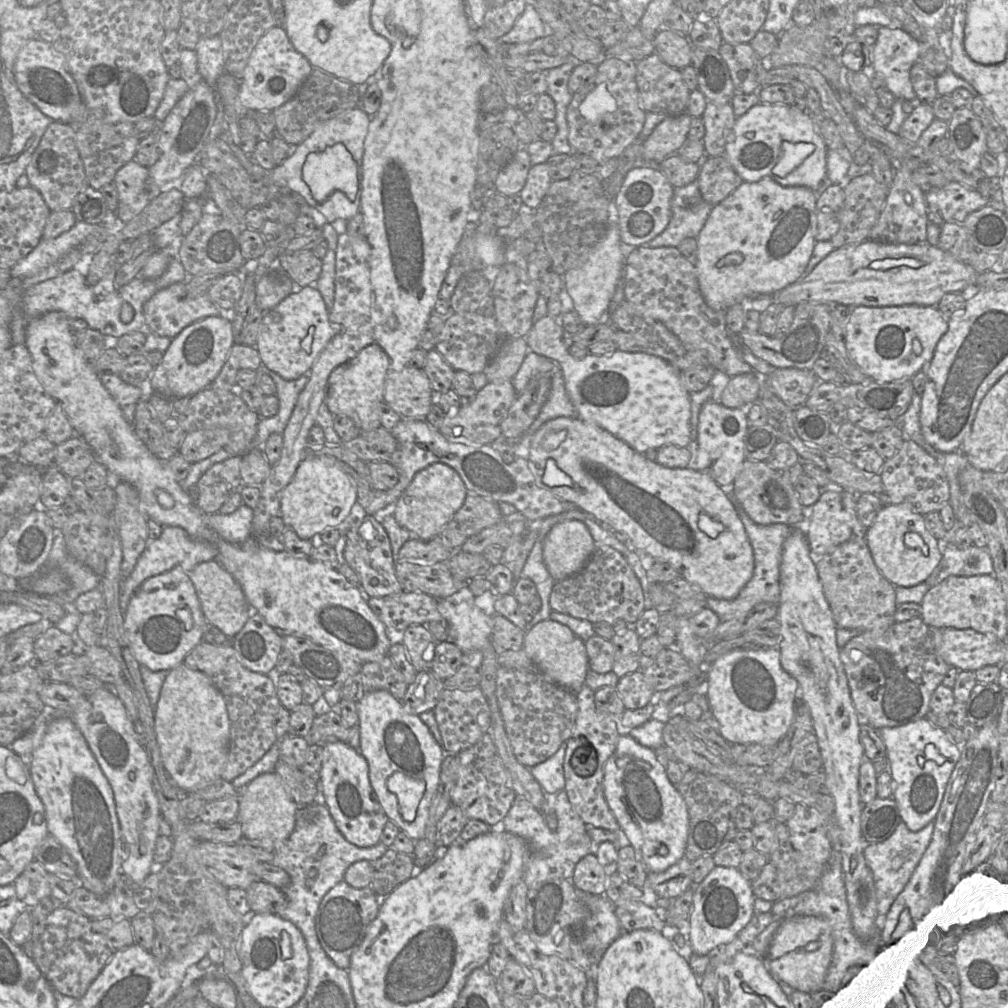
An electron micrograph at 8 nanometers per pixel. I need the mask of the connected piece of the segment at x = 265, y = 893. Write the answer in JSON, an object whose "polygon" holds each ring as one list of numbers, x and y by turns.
{"polygon":[[257,880,246,889,247,900,256,914,280,913,286,906,287,898,283,890,263,880]]}

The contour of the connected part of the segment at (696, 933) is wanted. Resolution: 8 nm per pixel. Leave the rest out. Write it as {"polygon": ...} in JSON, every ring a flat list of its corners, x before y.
{"polygon":[[716,865,697,885,693,885,693,910,690,915,689,942,696,955,708,955,712,950,729,944,749,924,755,915,751,882,737,868]]}

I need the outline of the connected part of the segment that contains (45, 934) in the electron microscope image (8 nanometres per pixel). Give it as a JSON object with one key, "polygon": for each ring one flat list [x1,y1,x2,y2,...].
{"polygon":[[57,904,47,916,42,933,30,945,30,957,57,993,81,998,115,952,110,941,92,930,91,919]]}

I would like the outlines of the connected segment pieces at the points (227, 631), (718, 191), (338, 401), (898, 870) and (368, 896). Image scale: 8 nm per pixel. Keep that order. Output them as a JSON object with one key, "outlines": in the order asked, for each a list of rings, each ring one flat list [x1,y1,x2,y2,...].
{"outlines":[[[217,559,199,563,189,573,189,577,195,587,206,620,221,630,229,639,237,635,252,614,253,608,247,602,234,577]],[[722,155,706,157,701,162,697,182,703,199,715,206,733,193,744,181,728,159]],[[376,343,363,348,353,359,335,368,328,378,326,405,332,415,344,414,352,418,362,432,374,430,381,426,380,408,384,402,385,379,390,370,390,358]],[[901,821,888,839,880,843,869,844,865,848,865,861,872,872,875,883,878,913,885,916,885,919,888,912,891,911,893,903,904,897,904,890,931,841,933,831,934,823,930,823,923,829,914,832]],[[344,880,323,897,316,915,316,933,321,947,337,967,349,969,351,957,363,943,371,924,378,916,379,907,380,897,370,886,358,889]]]}

